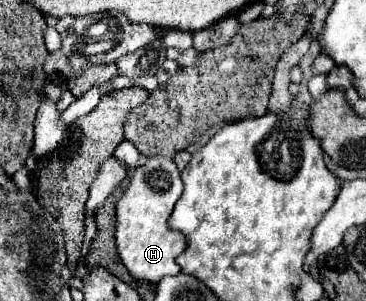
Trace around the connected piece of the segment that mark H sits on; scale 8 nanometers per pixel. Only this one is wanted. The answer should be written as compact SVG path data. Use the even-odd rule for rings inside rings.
M150 157L144 167L138 167L130 179L128 189L116 203L116 247L122 263L132 277L158 283L166 275L178 275L180 265L176 257L186 249L184 235L172 235L168 227L168 217L174 209L174 203L182 195L184 183L180 171L172 159ZM132 229L136 235L128 235Z

